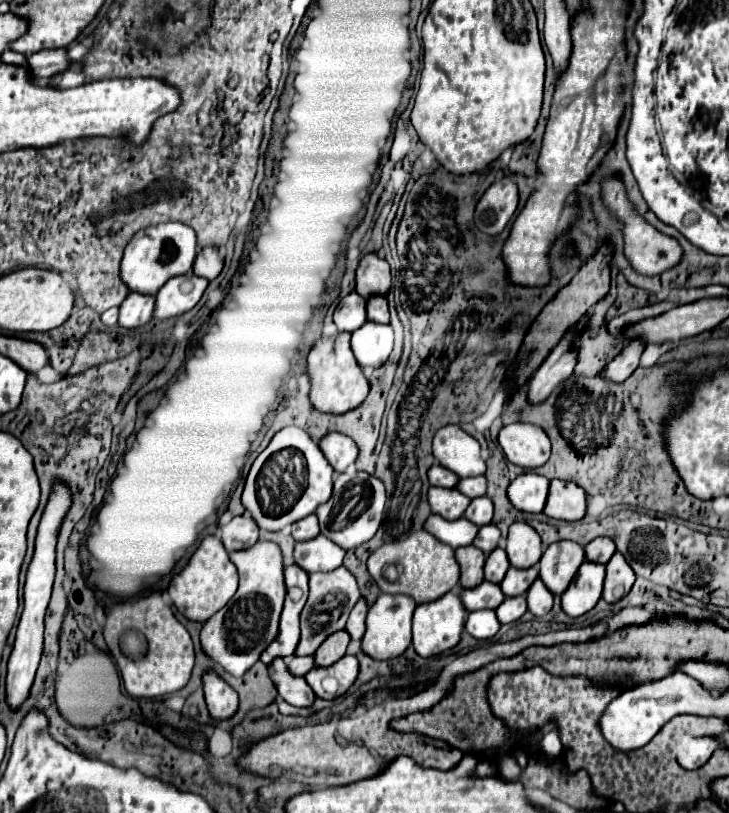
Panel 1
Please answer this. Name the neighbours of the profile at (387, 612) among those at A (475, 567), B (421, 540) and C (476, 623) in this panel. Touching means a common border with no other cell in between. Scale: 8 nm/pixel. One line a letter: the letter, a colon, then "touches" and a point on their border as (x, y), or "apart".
A: apart
B: touches (401, 594)
C: apart

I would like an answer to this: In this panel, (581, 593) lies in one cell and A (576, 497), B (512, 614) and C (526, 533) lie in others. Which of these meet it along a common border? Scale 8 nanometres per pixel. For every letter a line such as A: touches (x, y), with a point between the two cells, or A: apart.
A: apart
B: apart
C: apart

